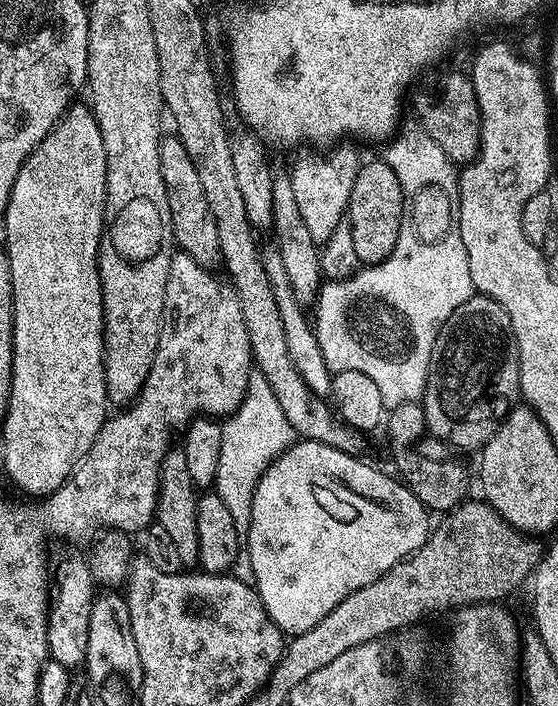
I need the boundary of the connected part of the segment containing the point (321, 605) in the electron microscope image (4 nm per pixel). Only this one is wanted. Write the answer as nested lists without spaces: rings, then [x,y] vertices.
[[[301,439],[291,448],[280,453],[256,484],[250,530],[246,541],[246,546],[250,550],[250,566],[254,570],[254,587],[256,593],[260,595],[260,601],[268,617],[280,627],[281,632],[289,637],[301,636],[303,632],[310,630],[318,622],[322,622],[322,618],[326,618],[326,614],[330,614],[334,606],[338,606],[347,596],[354,594],[354,590],[362,586],[370,586],[379,576],[386,574],[386,570],[390,570],[397,562],[405,560],[411,552],[418,550],[428,537],[430,512],[424,504],[395,475],[387,476],[386,473],[379,472],[374,465],[359,460],[360,458],[359,455],[351,452],[334,450],[334,446],[326,446],[317,440]]]

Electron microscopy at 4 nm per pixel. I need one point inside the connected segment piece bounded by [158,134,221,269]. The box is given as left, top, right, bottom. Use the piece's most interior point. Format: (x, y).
(194, 231)

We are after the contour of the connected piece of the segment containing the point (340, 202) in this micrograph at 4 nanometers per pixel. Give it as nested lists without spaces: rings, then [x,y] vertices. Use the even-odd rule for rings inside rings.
[[[344,142],[339,146],[332,146],[327,149],[325,156],[304,156],[290,170],[295,201],[298,202],[299,213],[310,230],[310,237],[317,242],[323,242],[330,238],[330,233],[338,226],[340,220],[345,219],[348,210],[348,199],[350,190],[354,190],[354,178],[358,174],[362,163],[362,157],[351,148],[351,143]]]

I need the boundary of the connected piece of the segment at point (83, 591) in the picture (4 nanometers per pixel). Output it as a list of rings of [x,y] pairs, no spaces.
[[[72,556],[54,568],[54,595],[48,609],[49,657],[69,670],[81,667],[86,658],[86,642],[90,642],[90,610],[98,595],[98,585],[90,574],[87,559]]]

